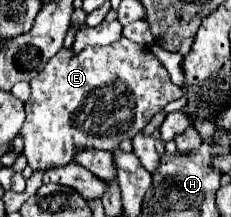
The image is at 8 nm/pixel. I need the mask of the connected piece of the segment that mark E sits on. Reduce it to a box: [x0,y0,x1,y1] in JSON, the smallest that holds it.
[22,37,182,169]

